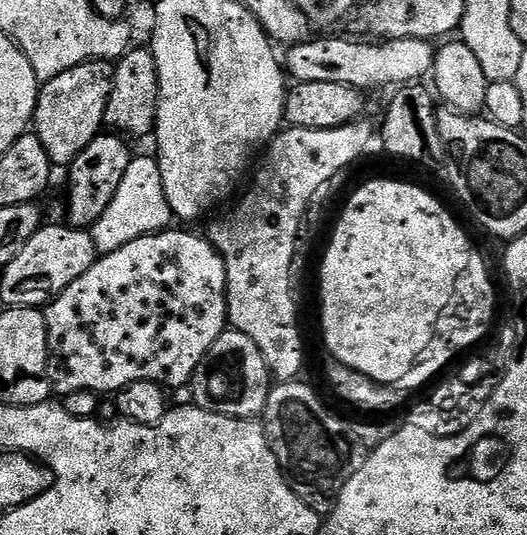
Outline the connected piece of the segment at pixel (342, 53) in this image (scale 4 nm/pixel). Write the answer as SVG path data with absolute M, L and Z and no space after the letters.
M324 34L321 40L316 40L317 38L309 38L301 42L301 44L291 45L287 49L288 52L288 64L286 60L286 72L289 77L295 83L301 84L302 82L338 82L341 86L350 86L351 88L358 88L361 90L369 90L368 88L384 88L387 84L392 84L391 86L403 86L413 82L420 82L425 79L432 71L432 63L436 58L437 49L433 47L431 43L427 40L390 40L385 39L383 42L368 42L372 44L359 44L356 40L343 40L340 36L328 36L332 34Z

